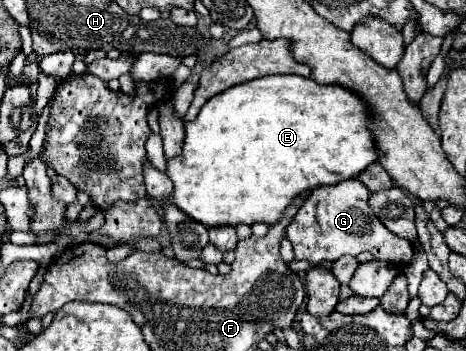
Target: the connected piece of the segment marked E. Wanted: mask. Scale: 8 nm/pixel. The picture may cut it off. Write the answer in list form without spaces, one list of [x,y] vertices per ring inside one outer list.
[[[263,76],[239,86],[233,86],[217,96],[213,96],[197,114],[197,118],[193,122],[183,122],[185,126],[185,140],[183,140],[183,152],[175,158],[167,160],[167,176],[173,180],[173,204],[177,208],[181,208],[185,214],[189,214],[189,218],[193,218],[195,222],[201,222],[207,228],[213,226],[237,226],[237,224],[255,224],[255,222],[265,222],[265,224],[275,224],[281,214],[285,212],[285,208],[295,200],[297,194],[305,192],[305,190],[313,190],[317,186],[323,184],[337,184],[341,180],[349,180],[355,174],[363,172],[369,164],[377,162],[377,150],[373,144],[373,134],[369,132],[367,126],[369,120],[369,112],[365,102],[341,88],[341,86],[321,86],[317,84],[313,78],[303,78],[303,76]]]

